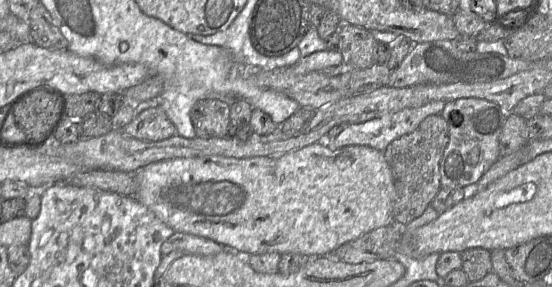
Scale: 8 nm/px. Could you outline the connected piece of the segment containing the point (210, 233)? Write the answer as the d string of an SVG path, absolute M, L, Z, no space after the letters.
M326 141L317 142L301 149L280 154L237 158L230 156L203 156L174 158L151 163L136 173L138 190L134 197L146 206L164 224L174 231L184 232L215 241L225 249L233 250L243 256L265 252L298 253L310 257L330 255L338 247L354 241L373 230L393 223L394 184L390 168L383 152L368 146L354 145L332 149Z

